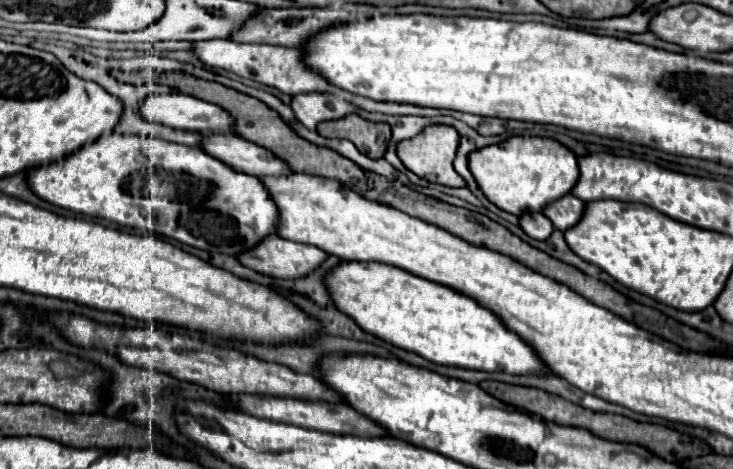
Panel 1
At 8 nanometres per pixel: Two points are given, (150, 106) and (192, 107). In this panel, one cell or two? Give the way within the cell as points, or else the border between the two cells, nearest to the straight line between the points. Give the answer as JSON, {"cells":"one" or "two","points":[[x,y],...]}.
{"cells":"one","points":[[171,101]]}

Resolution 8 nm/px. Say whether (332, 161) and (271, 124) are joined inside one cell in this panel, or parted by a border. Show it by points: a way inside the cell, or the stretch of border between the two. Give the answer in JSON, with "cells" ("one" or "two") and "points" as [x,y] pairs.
{"cells":"one","points":[[301,144]]}

